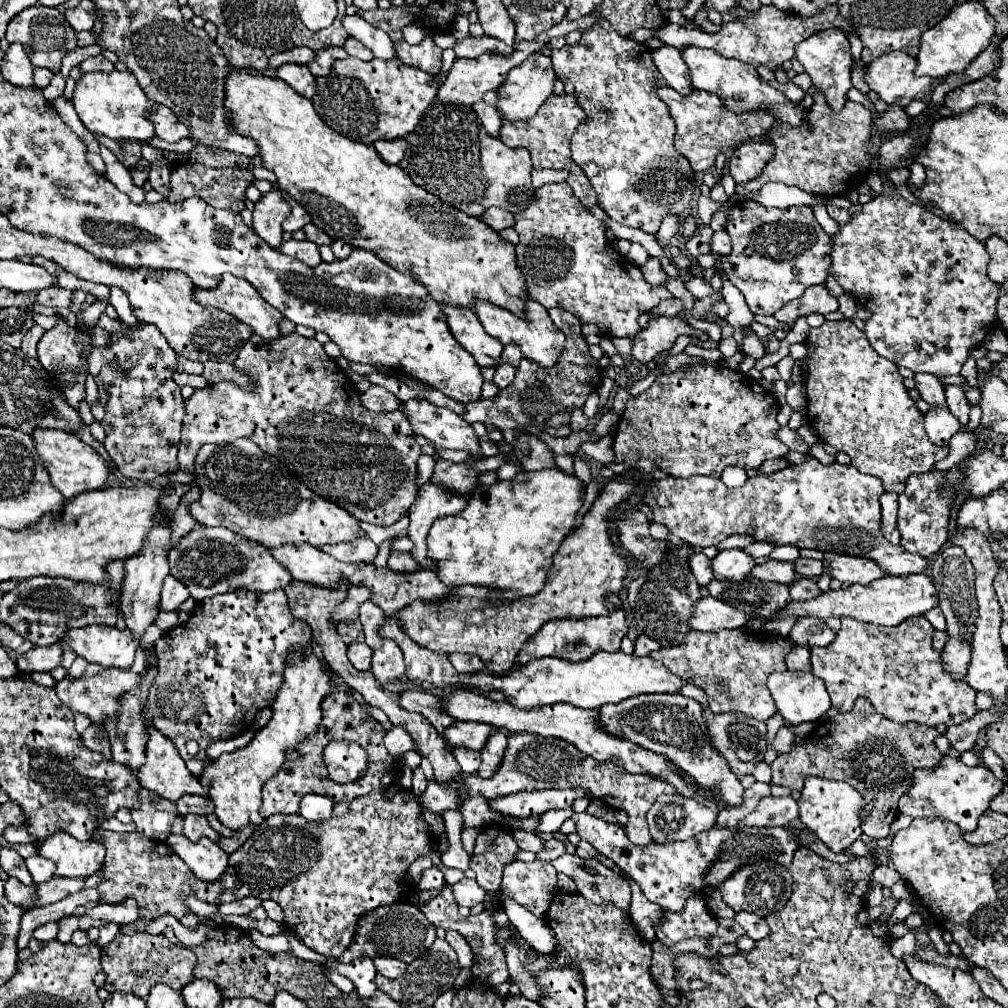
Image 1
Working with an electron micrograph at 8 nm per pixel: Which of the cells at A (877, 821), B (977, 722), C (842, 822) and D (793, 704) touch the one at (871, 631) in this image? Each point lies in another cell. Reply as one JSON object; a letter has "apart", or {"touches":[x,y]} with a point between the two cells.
{"A":{"touches":[884,716]},"B":{"touches":[962,722]},"C":"apart","D":{"touches":[824,685]}}

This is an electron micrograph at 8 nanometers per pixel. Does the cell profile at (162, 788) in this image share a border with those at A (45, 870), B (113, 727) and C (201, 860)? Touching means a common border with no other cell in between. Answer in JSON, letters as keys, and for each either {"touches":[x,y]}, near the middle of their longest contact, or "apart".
{"A":"apart","B":{"touches":[144,750]},"C":"apart"}

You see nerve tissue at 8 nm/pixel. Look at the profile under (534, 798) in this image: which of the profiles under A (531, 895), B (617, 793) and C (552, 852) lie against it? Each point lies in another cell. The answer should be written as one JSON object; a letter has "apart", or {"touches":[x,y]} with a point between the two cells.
{"A":"apart","B":{"touches":[541,789]},"C":"apart"}

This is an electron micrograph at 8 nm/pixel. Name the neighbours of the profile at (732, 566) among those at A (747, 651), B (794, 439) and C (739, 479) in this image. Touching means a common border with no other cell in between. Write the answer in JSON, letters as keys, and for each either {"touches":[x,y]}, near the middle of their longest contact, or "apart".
{"A":"apart","B":"apart","C":"apart"}

